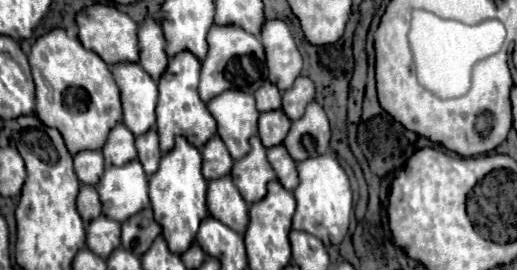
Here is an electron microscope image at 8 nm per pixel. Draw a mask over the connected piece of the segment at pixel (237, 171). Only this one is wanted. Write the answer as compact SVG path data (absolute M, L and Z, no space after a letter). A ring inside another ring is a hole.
M260 137L250 139L250 153L238 161L234 161L234 167L230 171L230 177L234 185L238 187L240 195L248 205L260 201L266 195L266 185L268 181L276 179L268 159L266 159L266 149L260 141Z

